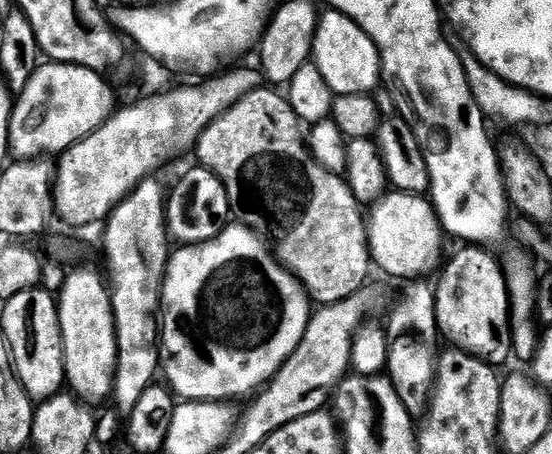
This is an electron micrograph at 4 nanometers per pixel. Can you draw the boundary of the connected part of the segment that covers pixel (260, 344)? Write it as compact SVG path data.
M229 223L225 228L221 231L217 237L210 238L208 241L204 241L200 244L185 244L182 249L178 250L176 253L173 252L168 259L168 270L164 273L164 292L162 294L162 332L160 334L160 352L162 354L162 373L164 373L168 378L166 378L167 384L170 386L173 394L177 398L183 399L184 401L215 401L217 403L228 403L233 399L231 397L244 397L249 393L249 395L255 394L257 390L261 387L268 384L271 381L272 377L275 375L277 371L280 370L281 367L286 363L286 359L290 359L290 355L294 355L294 351L298 347L298 343L302 343L302 335L306 331L306 327L308 326L308 319L310 316L310 308L308 309L308 305L310 306L310 298L307 293L304 292L304 286L300 284L299 281L296 280L295 277L292 276L291 273L288 272L287 269L284 268L283 265L280 264L279 261L276 260L272 255L271 249L268 248L267 245L264 244L263 241L260 240L260 236L257 233L251 233L248 228L239 223Z

